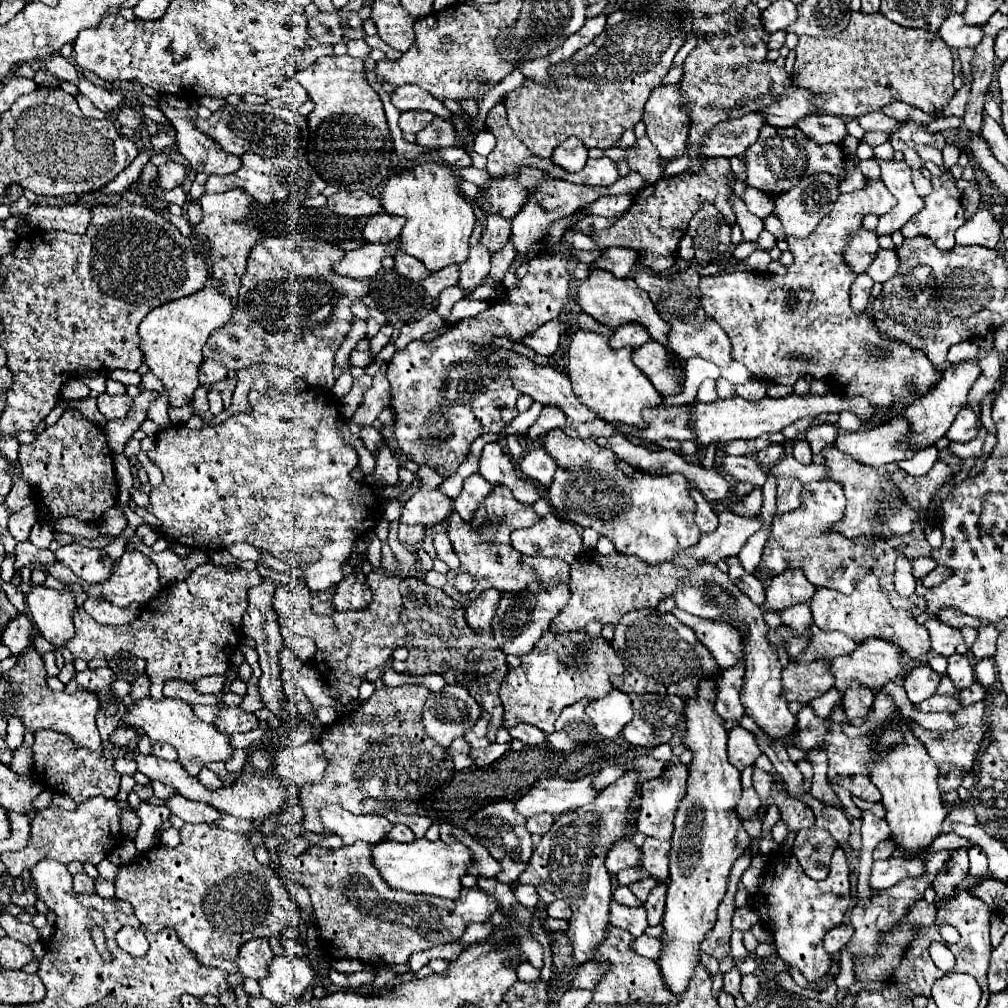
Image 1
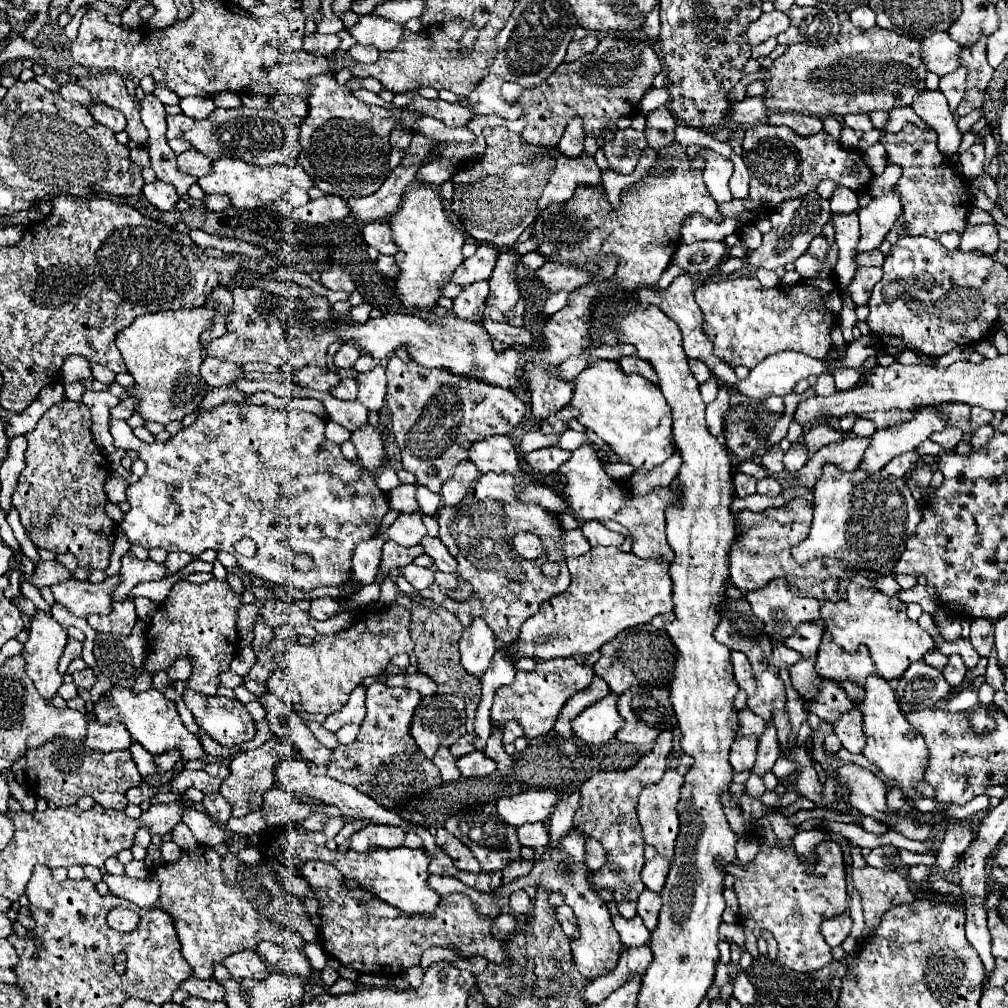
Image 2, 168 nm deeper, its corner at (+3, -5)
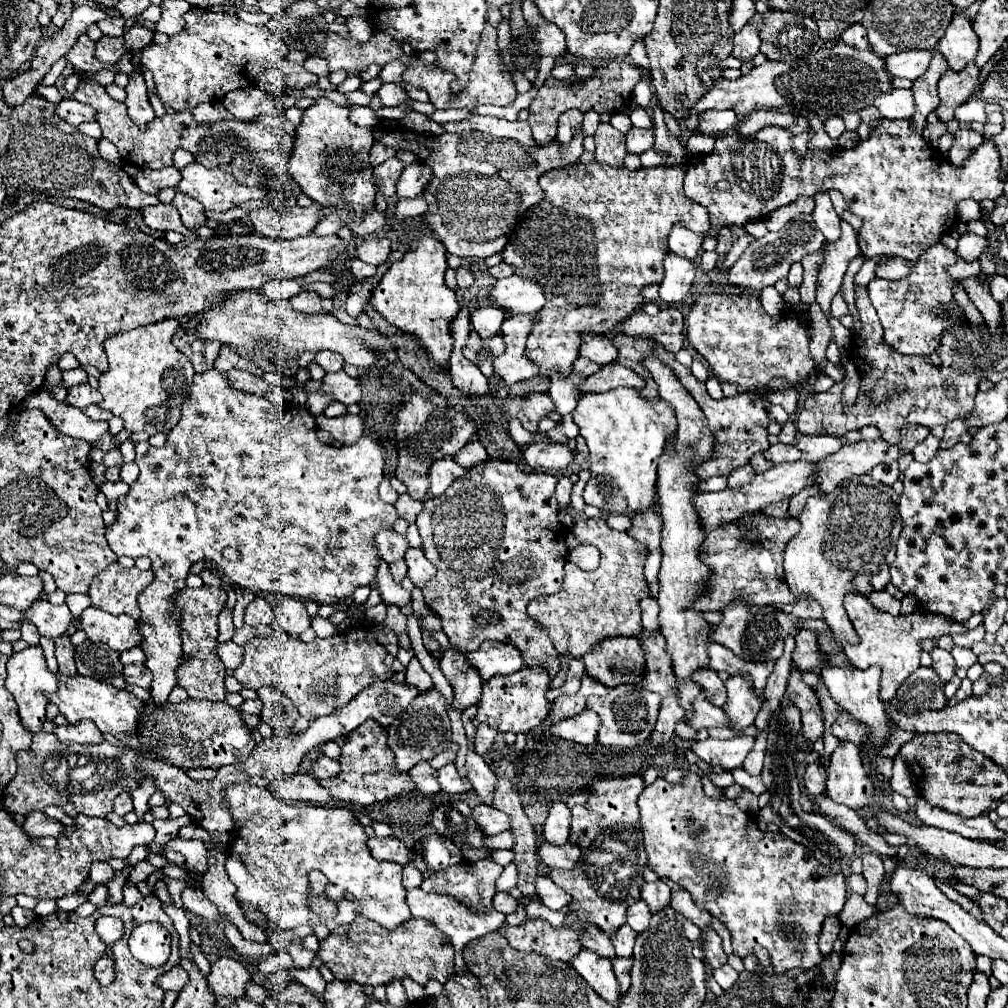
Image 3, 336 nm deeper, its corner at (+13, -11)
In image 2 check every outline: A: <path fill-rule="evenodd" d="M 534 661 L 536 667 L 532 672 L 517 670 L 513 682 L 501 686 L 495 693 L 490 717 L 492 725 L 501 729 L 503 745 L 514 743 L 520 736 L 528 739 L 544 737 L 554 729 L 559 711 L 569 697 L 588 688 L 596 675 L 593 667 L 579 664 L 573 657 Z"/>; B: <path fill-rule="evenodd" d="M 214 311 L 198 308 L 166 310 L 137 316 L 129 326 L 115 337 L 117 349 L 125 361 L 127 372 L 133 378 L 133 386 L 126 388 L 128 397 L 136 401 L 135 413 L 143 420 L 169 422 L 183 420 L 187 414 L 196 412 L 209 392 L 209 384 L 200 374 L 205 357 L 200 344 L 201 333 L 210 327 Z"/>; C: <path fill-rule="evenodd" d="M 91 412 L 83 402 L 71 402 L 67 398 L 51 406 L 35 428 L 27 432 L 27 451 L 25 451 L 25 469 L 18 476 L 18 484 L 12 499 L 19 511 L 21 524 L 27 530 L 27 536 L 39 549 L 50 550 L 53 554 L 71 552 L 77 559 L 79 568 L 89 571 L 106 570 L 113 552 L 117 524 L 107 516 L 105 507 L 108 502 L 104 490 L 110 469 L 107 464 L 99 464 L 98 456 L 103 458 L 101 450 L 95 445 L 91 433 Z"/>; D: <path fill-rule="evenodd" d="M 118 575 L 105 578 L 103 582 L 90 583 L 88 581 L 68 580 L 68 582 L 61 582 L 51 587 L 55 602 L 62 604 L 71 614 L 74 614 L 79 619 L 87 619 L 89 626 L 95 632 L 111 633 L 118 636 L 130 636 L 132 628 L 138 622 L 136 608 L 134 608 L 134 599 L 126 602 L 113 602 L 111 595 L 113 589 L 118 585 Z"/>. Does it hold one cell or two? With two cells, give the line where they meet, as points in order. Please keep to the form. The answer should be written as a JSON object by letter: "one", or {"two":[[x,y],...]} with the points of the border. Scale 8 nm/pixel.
{"A":{"two":[[501,728],[507,721],[514,720],[518,723],[524,735]]},"B":"one","C":"one","D":{"two":[[113,602],[107,613],[89,614],[85,617]]}}

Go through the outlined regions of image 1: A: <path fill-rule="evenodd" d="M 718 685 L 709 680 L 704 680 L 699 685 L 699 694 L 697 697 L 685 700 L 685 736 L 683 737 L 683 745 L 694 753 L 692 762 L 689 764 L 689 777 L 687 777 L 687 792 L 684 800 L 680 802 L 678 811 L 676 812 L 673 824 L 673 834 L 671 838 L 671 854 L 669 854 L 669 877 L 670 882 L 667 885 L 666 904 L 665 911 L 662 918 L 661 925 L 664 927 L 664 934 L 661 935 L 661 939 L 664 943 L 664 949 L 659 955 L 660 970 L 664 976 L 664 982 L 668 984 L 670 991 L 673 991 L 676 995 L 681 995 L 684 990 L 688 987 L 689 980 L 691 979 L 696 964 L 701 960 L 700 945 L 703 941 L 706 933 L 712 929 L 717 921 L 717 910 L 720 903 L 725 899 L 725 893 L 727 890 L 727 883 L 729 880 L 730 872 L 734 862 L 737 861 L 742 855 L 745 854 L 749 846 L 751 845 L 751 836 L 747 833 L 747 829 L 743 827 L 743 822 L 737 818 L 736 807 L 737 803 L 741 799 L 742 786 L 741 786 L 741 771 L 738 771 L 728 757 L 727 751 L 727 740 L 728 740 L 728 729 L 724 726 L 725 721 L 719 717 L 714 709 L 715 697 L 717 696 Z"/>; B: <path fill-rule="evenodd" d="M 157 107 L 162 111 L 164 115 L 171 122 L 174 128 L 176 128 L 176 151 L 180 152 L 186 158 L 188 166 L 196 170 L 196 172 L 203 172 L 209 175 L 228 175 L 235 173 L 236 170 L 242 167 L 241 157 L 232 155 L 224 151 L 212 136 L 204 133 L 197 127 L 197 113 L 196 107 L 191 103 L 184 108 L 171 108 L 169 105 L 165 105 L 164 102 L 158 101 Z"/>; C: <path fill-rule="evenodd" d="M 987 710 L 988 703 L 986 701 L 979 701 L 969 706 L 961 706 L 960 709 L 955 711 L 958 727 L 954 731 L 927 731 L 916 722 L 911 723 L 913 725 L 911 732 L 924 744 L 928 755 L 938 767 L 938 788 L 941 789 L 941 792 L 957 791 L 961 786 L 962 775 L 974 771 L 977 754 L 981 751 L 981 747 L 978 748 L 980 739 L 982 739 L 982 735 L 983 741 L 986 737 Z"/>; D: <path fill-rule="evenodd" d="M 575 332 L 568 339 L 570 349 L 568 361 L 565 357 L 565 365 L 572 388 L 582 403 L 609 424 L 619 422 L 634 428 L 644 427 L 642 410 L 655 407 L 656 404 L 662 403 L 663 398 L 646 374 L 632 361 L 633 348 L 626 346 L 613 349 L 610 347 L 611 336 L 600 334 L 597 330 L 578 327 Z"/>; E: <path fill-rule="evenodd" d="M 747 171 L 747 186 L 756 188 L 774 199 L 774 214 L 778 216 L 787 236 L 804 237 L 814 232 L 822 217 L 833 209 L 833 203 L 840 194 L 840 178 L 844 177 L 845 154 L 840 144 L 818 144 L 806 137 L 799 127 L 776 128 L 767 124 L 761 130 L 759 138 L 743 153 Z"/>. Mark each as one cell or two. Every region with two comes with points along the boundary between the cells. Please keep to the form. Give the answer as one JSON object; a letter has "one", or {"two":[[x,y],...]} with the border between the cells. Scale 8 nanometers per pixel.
{"A":"one","B":"one","C":"one","D":"one","E":{"two":[[839,180],[829,172],[815,172],[774,197]]}}

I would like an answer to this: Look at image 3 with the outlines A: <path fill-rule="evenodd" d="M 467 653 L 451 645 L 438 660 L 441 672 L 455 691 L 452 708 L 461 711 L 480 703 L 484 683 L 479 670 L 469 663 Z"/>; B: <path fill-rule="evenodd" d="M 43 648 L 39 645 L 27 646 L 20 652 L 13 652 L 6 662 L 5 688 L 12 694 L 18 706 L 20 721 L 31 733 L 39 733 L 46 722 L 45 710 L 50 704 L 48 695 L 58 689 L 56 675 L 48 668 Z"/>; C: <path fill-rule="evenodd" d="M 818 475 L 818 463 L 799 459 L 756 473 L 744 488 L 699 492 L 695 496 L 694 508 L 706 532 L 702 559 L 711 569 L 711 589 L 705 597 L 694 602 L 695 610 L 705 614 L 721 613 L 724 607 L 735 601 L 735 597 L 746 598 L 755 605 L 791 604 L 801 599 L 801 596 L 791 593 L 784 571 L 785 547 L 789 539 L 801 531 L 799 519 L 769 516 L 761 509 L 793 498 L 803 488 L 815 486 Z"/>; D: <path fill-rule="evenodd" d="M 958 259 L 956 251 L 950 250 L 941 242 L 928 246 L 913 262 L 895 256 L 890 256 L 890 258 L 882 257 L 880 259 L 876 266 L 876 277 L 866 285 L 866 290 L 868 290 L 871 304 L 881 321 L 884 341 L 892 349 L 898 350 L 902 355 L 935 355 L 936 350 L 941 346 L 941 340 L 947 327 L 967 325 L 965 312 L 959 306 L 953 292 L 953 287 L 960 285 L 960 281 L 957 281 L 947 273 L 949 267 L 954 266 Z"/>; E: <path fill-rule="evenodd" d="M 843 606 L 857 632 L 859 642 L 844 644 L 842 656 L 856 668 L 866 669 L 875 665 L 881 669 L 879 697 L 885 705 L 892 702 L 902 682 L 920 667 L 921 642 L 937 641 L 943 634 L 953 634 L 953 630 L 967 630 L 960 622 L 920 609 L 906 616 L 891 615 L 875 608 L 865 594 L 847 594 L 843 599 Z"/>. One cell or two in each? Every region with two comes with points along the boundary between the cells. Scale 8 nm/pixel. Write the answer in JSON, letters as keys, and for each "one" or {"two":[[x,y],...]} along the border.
{"A":"one","B":"one","C":{"two":[[760,511],[720,523],[706,533]]},"D":{"two":[[911,262],[910,269],[904,277],[898,279],[876,277]]},"E":"one"}

